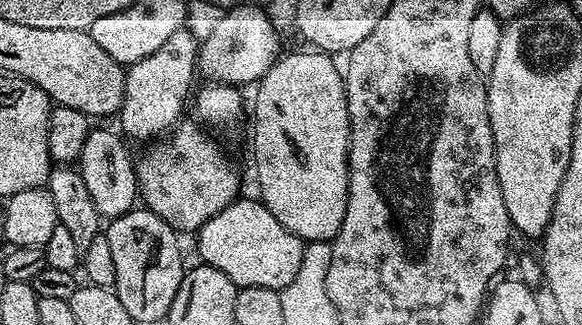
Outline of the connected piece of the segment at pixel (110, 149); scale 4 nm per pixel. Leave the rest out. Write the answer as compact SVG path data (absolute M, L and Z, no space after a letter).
M105 127L98 131L97 128L90 130L87 141L83 141L79 160L79 170L87 184L87 193L91 193L91 201L95 201L97 212L109 221L132 211L139 199L135 159L129 156L125 148L126 140L114 131L108 131Z

